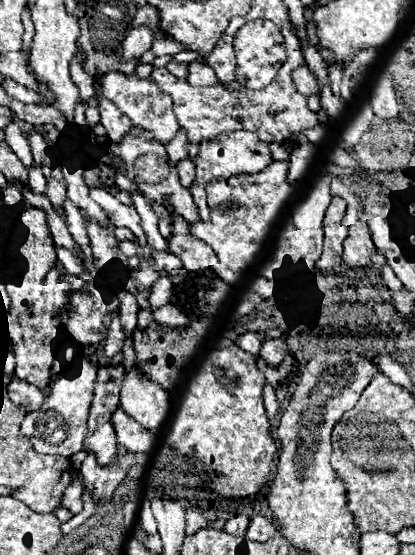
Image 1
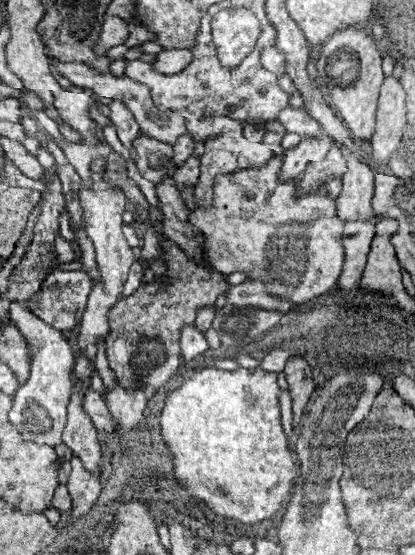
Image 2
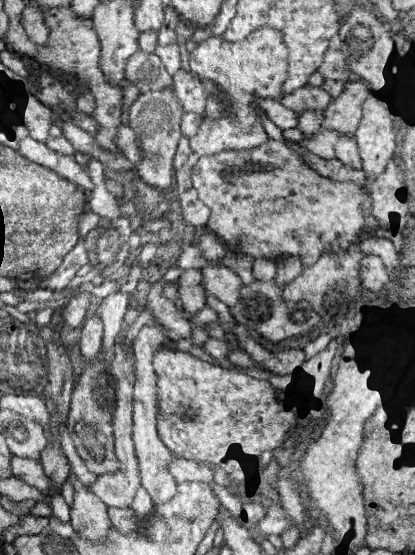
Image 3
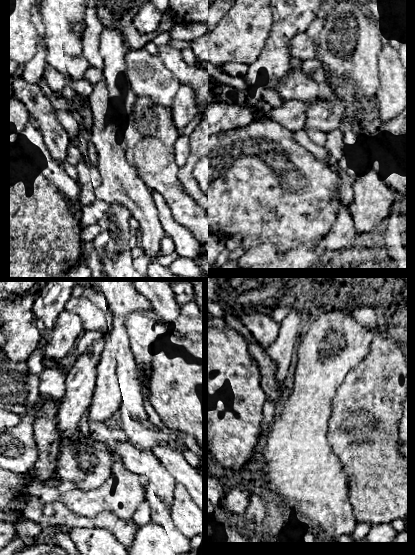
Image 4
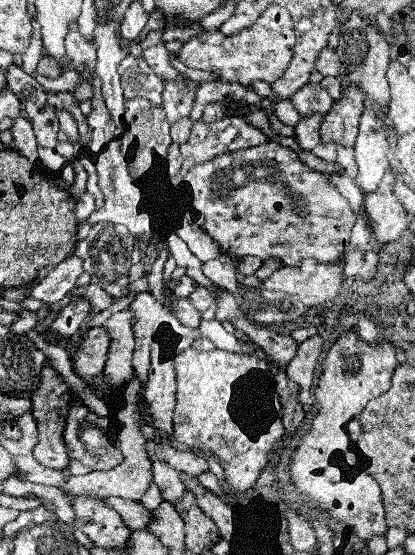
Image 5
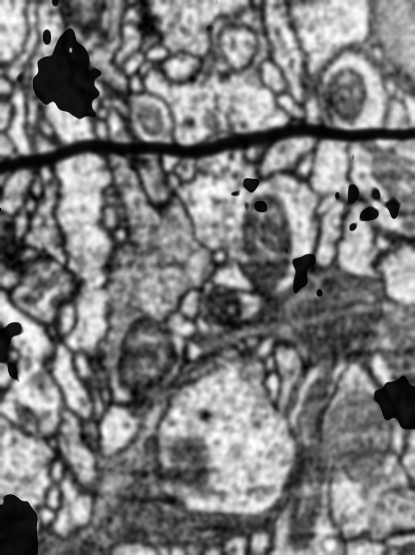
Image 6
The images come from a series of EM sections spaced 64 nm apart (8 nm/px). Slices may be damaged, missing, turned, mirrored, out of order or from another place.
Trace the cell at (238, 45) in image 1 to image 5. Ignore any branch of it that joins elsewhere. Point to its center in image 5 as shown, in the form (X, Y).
(262, 53)

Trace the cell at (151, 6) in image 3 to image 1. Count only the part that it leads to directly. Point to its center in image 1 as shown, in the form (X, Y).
(140, 40)

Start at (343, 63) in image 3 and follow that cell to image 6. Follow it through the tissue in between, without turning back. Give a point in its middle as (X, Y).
(271, 74)

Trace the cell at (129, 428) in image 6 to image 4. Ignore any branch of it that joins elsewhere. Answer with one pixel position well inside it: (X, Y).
(107, 399)

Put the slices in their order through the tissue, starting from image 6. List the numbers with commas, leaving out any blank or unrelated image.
6, 2, 1, 4, 5, 3

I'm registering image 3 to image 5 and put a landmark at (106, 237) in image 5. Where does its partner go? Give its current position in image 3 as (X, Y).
(105, 228)

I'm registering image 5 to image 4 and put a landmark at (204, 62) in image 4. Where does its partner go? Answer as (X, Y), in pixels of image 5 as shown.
(193, 64)

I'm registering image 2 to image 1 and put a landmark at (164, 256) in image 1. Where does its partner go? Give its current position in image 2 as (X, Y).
(165, 244)

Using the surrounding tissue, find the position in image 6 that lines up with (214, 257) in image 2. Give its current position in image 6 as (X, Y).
(202, 236)

